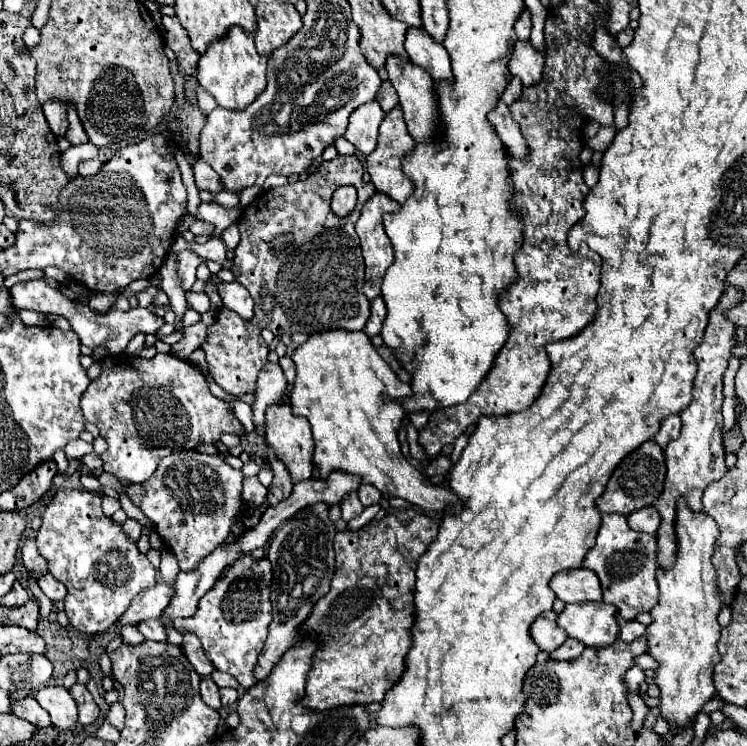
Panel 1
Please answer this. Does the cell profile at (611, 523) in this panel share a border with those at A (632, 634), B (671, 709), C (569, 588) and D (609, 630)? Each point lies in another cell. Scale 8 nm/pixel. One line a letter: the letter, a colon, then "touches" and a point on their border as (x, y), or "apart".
A: touches (625, 618)
B: touches (658, 590)
C: touches (596, 577)
D: touches (612, 605)

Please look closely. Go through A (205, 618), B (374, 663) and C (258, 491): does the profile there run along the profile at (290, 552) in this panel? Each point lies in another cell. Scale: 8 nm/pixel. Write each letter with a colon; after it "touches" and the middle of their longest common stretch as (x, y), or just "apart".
A: touches (271, 617)
B: touches (329, 587)
C: apart

